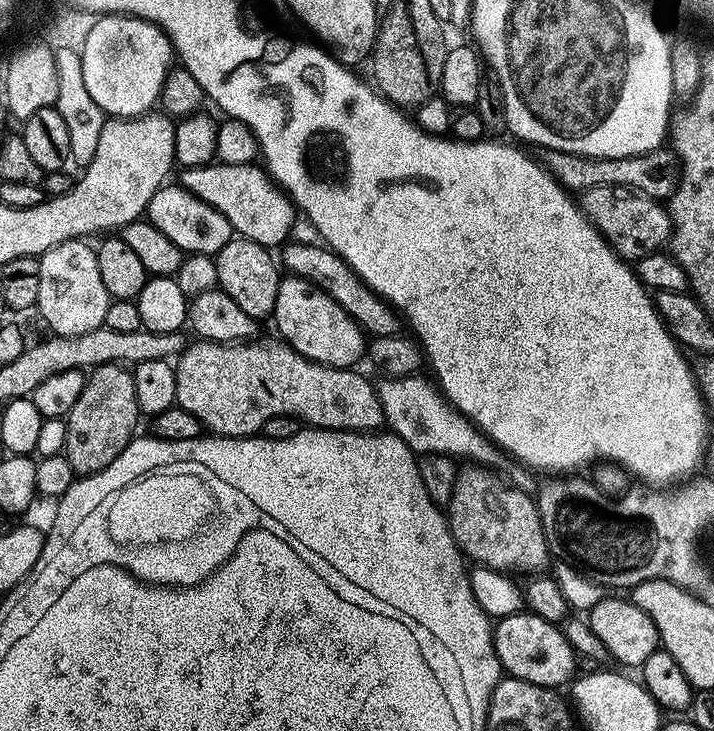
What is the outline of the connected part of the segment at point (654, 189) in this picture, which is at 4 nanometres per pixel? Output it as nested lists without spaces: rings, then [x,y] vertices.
[[[659,148],[644,152],[642,155],[630,155],[626,158],[594,159],[592,156],[575,155],[572,152],[543,149],[541,164],[564,188],[571,192],[583,192],[594,186],[614,185],[637,191],[640,195],[653,200],[668,199],[676,188],[679,179],[679,161],[670,148]]]

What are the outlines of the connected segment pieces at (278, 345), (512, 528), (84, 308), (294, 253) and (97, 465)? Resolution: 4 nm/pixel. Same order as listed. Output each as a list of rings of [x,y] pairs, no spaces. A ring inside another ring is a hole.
[[[279,338],[260,339],[235,344],[216,344],[213,340],[202,339],[197,339],[196,344],[189,343],[174,364],[177,378],[175,403],[179,408],[189,411],[209,433],[218,436],[255,436],[266,421],[275,416],[294,416],[314,428],[339,428],[345,432],[374,432],[385,427],[377,385],[356,372],[360,370],[313,364]]]
[[[467,467],[459,469],[452,496],[446,505],[448,529],[452,531],[452,537],[456,539],[456,545],[460,547],[460,551],[473,565],[482,568],[493,568],[498,572],[509,574],[517,574],[516,572],[543,573],[548,560],[550,561],[550,553],[544,527],[540,521],[540,510],[536,506],[535,499],[527,491],[505,486],[491,471],[485,470],[483,467]]]
[[[83,239],[67,240],[39,257],[40,290],[36,306],[53,335],[76,337],[104,326],[112,299],[102,283],[96,248],[89,244]]]
[[[285,243],[282,248],[282,253],[284,252],[282,264],[285,269],[288,267],[287,271],[291,275],[301,276],[302,279],[309,280],[311,284],[317,284],[326,294],[330,294],[330,298],[334,298],[334,302],[338,302],[338,306],[342,306],[342,310],[346,310],[350,318],[354,318],[354,322],[358,322],[369,337],[401,335],[400,313],[388,301],[381,298],[337,252],[319,243],[318,245],[292,243]]]
[[[102,364],[87,373],[82,394],[68,412],[66,442],[63,455],[69,460],[77,477],[93,476],[106,470],[122,450],[137,435],[136,423],[142,420],[142,413],[135,394],[133,373],[122,364]]]

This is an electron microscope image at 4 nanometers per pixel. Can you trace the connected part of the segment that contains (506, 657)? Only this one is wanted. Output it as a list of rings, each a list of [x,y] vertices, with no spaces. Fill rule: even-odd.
[[[525,610],[499,617],[494,624],[492,641],[500,659],[501,669],[508,676],[518,678],[522,682],[534,682],[534,686],[560,690],[563,689],[564,683],[565,687],[577,675],[578,657],[568,639],[564,637],[563,631],[532,611]]]

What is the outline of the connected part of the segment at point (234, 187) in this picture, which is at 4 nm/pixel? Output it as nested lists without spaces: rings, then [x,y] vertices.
[[[209,162],[199,164],[197,168],[185,168],[179,174],[180,187],[202,198],[202,202],[206,202],[208,206],[214,206],[214,210],[218,210],[218,214],[223,214],[226,222],[230,222],[237,237],[258,242],[269,250],[279,249],[291,237],[288,235],[296,224],[298,209],[292,199],[284,193],[283,187],[277,184],[259,163]]]

